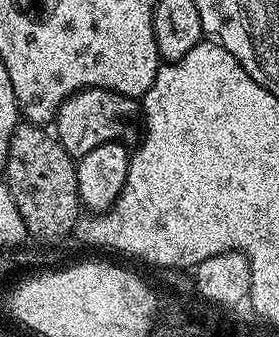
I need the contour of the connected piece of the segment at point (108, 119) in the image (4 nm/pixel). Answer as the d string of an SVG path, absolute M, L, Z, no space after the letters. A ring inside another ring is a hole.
M81 89L70 95L57 108L55 136L61 146L74 159L95 151L103 143L119 141L129 143L133 137L133 125L129 121L139 117L139 105L134 98L117 93L113 89Z

